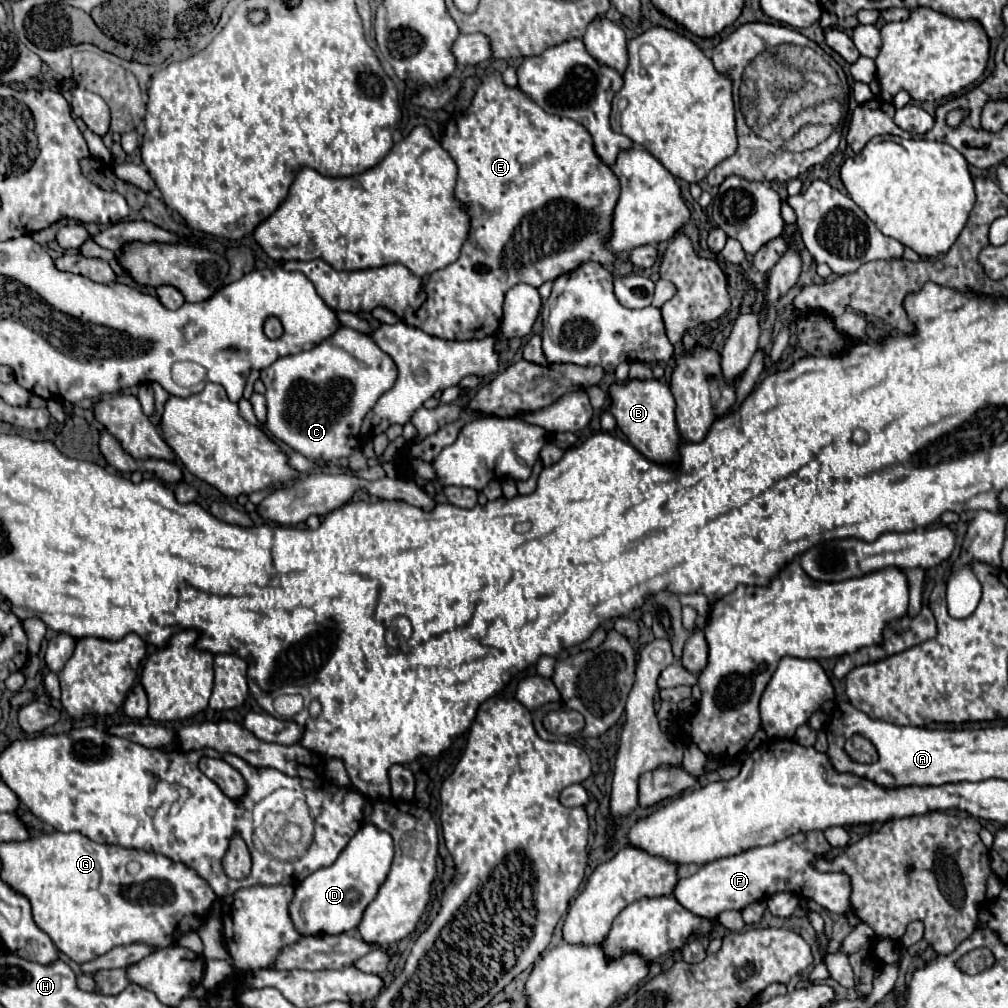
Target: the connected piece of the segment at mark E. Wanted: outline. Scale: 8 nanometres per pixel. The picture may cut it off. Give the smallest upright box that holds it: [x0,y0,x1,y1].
[284,72,620,340]

